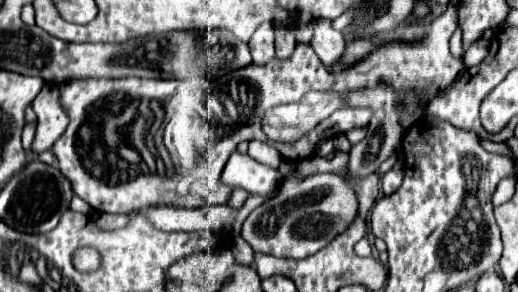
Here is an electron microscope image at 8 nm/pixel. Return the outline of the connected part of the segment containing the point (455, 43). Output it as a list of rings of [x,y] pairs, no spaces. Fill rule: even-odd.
[[[456,29],[456,33],[454,33],[452,39],[450,39],[450,51],[452,51],[452,55],[454,55],[456,59],[462,59],[462,55],[464,55],[464,45],[462,45],[462,31],[460,31],[460,29]]]

